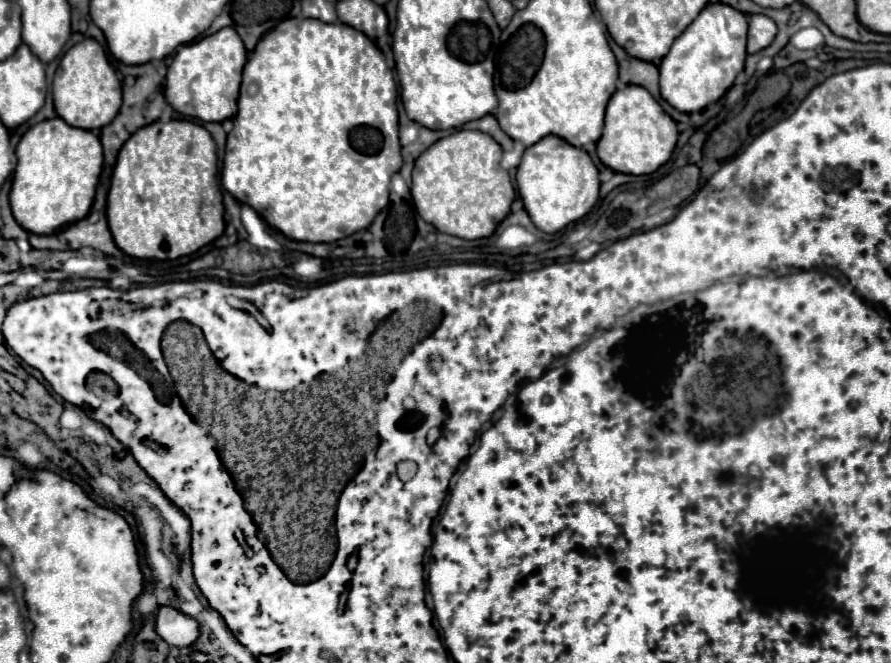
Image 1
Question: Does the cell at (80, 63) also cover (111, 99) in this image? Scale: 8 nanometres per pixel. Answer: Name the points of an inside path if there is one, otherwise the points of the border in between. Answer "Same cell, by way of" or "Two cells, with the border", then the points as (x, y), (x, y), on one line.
Same cell, by way of (100, 94)

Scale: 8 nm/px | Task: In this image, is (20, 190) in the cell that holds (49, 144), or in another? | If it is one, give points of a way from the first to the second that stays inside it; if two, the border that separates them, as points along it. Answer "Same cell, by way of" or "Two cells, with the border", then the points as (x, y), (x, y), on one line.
Same cell, by way of (18, 188)

